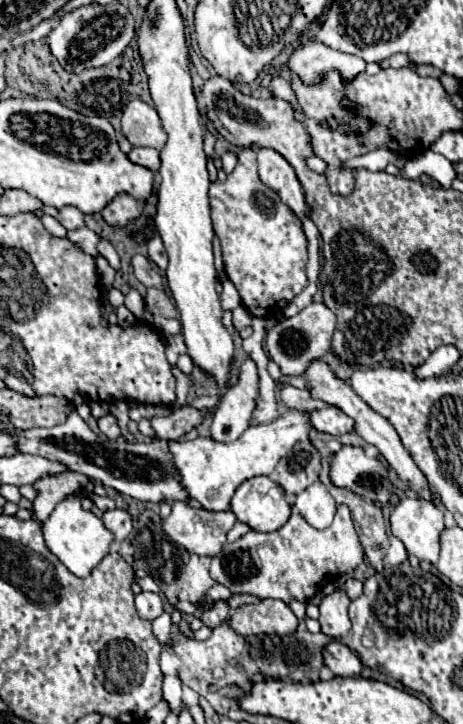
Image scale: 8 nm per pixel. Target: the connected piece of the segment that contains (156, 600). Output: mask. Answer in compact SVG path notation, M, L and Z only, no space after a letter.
M140 592L136 594L136 610L144 620L154 620L162 614L162 600L154 592Z

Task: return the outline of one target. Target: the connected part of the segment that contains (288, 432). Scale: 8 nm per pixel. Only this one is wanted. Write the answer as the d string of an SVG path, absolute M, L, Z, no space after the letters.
M286 410L278 420L268 424L250 426L234 442L218 442L214 438L194 438L194 440L170 440L168 448L174 466L180 474L180 486L188 496L200 502L202 508L212 512L226 512L230 508L230 498L236 488L254 476L268 476L274 472L278 460L290 452L290 448L308 438L310 422L308 416L296 410Z

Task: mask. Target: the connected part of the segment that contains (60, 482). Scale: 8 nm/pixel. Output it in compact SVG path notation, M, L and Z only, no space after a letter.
M64 472L64 476L48 476L48 480L38 480L33 484L38 491L34 500L34 516L44 522L52 514L54 506L88 484L88 478L78 472Z

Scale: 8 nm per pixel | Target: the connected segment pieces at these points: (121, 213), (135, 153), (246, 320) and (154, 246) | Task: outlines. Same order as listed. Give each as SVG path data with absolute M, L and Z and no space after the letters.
M120 194L116 196L116 200L112 200L112 204L108 204L102 212L102 218L106 220L106 224L114 226L114 228L124 228L128 222L136 220L142 214L142 204L132 200L132 196L128 194Z
M134 146L134 148L132 148L132 152L128 154L128 158L130 158L134 164L146 166L146 168L150 168L150 170L154 170L154 172L160 168L158 150L148 148L148 146Z
M238 306L236 310L232 310L232 316L234 316L234 328L236 330L242 330L242 328L252 324L252 314L244 306Z
M154 236L154 238L148 240L148 256L150 256L152 262L158 264L158 268L166 270L166 266L168 266L168 254L164 252L164 244L162 244L160 236Z

